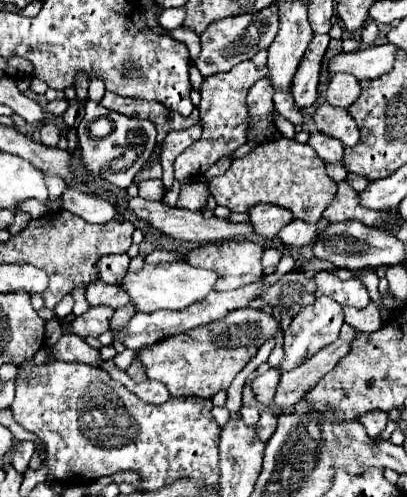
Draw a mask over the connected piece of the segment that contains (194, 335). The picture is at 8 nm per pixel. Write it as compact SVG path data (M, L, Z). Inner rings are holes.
M236 309L214 325L200 325L142 349L138 359L144 363L148 379L164 383L172 397L212 399L218 391L230 387L266 339L278 339L280 335L282 331L274 315L258 309Z

